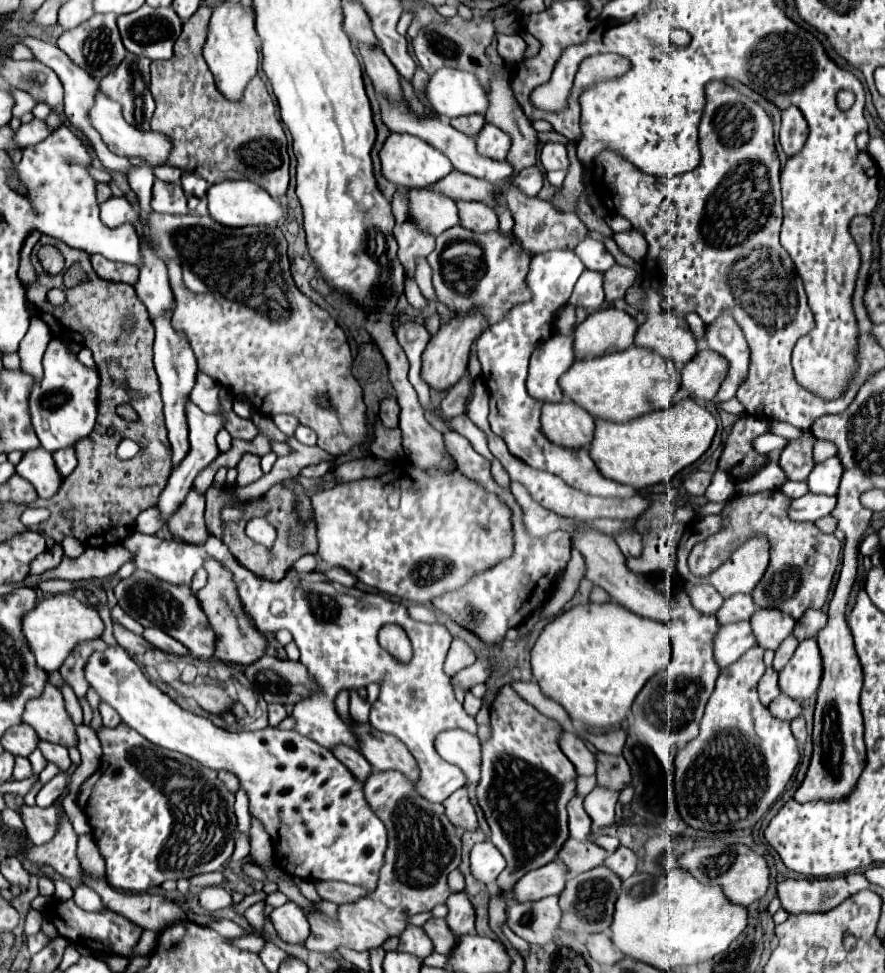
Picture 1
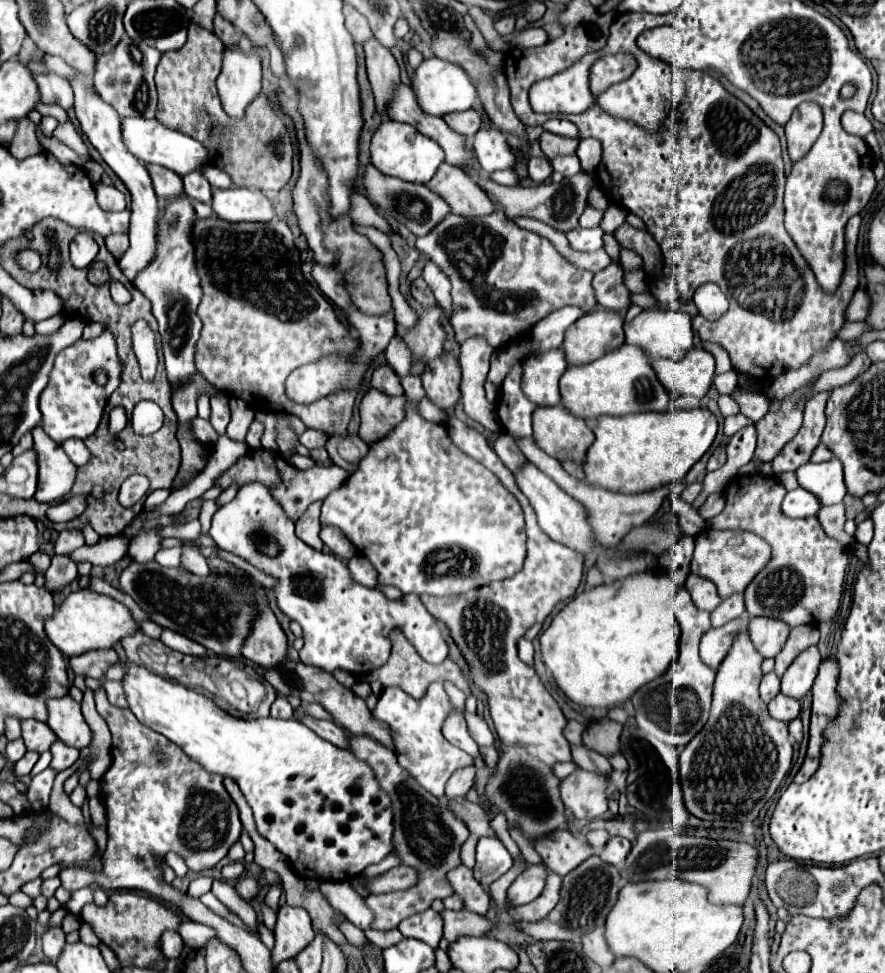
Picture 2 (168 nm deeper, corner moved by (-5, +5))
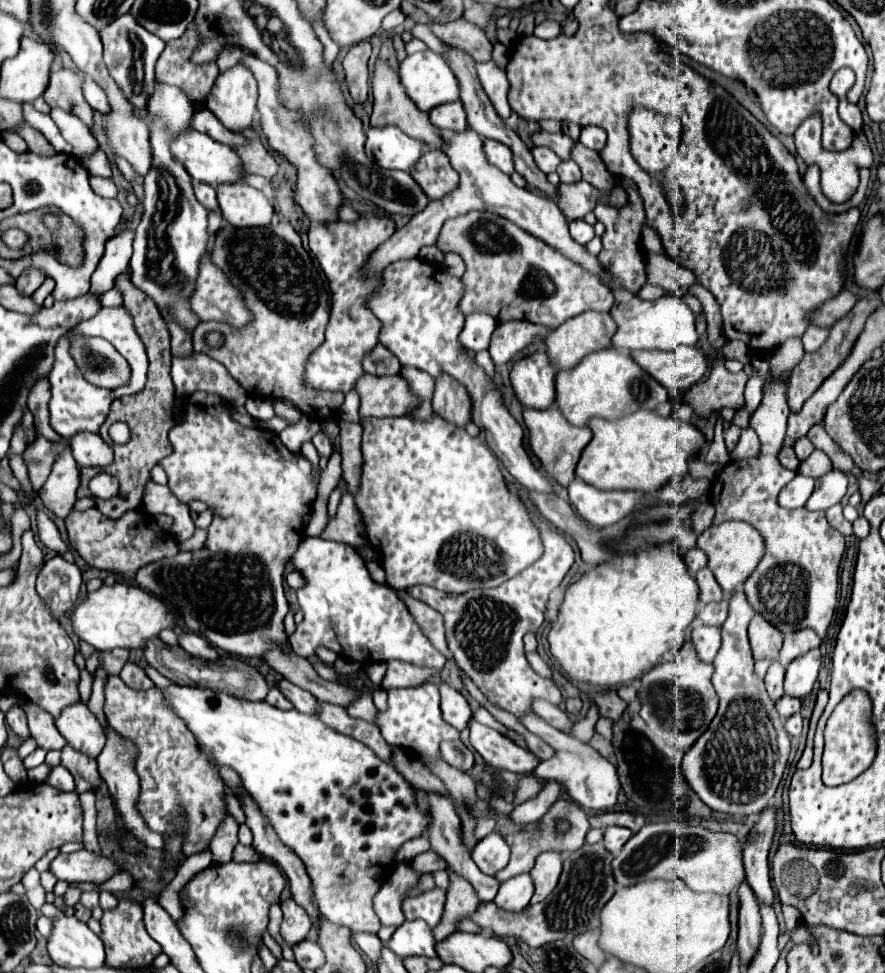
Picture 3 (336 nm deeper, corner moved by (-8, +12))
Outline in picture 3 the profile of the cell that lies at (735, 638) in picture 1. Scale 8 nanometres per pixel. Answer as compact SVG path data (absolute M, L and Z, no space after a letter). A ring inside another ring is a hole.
M694 626L692 630L692 644L696 648L696 654L702 662L712 662L718 648L720 648L720 628L716 626Z

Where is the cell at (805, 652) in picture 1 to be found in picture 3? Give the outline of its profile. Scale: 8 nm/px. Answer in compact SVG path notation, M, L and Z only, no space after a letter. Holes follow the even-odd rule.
M810 650L804 656L792 660L786 668L784 692L794 698L804 698L812 692L820 672L820 650Z

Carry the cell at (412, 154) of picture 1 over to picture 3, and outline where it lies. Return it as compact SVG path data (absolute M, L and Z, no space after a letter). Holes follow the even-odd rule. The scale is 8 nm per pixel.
M370 128L366 140L366 154L380 166L390 170L410 170L426 146L398 128Z

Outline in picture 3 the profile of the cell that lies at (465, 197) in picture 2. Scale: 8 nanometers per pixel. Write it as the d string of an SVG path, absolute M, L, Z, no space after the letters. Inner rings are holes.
M442 150L424 152L410 176L414 176L430 200L440 200L458 186L458 172L450 166L450 160Z

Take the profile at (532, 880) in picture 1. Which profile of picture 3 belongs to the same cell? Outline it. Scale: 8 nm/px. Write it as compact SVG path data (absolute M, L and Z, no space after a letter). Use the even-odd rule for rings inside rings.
M520 874L502 882L494 902L498 904L498 908L504 908L508 912L520 912L530 904L532 892L534 892L534 884L530 874Z

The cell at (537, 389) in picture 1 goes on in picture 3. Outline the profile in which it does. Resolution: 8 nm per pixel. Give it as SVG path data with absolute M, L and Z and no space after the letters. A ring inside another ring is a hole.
M544 348L518 360L510 370L510 382L524 408L550 408L554 404L556 368L550 364Z

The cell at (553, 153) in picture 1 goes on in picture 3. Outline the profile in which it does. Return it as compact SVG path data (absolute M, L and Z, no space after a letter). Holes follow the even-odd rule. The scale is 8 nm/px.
M566 160L558 166L558 176L560 176L560 182L562 184L572 184L572 182L578 182L580 180L580 168L574 160Z

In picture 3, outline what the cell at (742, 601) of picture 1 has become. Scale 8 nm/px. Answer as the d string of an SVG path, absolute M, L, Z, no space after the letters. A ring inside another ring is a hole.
M724 598L722 602L712 602L700 608L698 620L706 626L720 626L728 616L728 600Z

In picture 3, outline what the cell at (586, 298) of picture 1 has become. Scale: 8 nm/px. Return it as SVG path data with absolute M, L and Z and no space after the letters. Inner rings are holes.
M620 178L620 186L628 192L628 202L624 206L604 206L598 204L594 208L594 214L598 222L606 226L606 232L602 234L602 250L598 254L598 260L602 266L612 272L622 286L626 286L632 292L638 292L646 282L646 264L644 264L644 252L640 248L642 244L642 224L644 224L644 208L642 198L638 196L638 188L628 178Z

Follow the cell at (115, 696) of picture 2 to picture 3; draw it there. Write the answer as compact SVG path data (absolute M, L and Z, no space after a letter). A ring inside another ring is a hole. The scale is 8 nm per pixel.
M128 662L122 672L120 672L120 678L134 690L148 690L148 688L154 688L154 682L148 678L148 674L144 672L144 668L140 668L138 664L132 664Z

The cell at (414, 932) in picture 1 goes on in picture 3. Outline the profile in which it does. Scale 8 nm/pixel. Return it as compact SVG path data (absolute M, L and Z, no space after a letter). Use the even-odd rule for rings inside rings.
M434 886L432 890L426 890L422 894L416 894L412 898L404 900L404 916L406 920L426 920L430 928L434 928L444 912L444 898L446 892L438 886Z

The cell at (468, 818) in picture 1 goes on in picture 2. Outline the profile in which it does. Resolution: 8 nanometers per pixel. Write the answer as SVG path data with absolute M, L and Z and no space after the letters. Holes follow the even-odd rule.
M467 767L463 771L457 771L445 787L445 799L451 801L457 797L467 797L469 789L473 787L473 779L475 779L475 767Z

